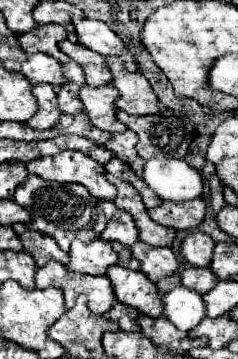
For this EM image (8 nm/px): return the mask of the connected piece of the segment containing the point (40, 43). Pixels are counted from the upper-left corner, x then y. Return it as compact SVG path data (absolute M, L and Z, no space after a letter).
M43 24L33 28L31 32L25 32L19 36L19 46L23 52L33 54L33 52L43 52L59 60L61 64L67 62L69 58L59 50L59 42L67 38L67 32L59 24Z

